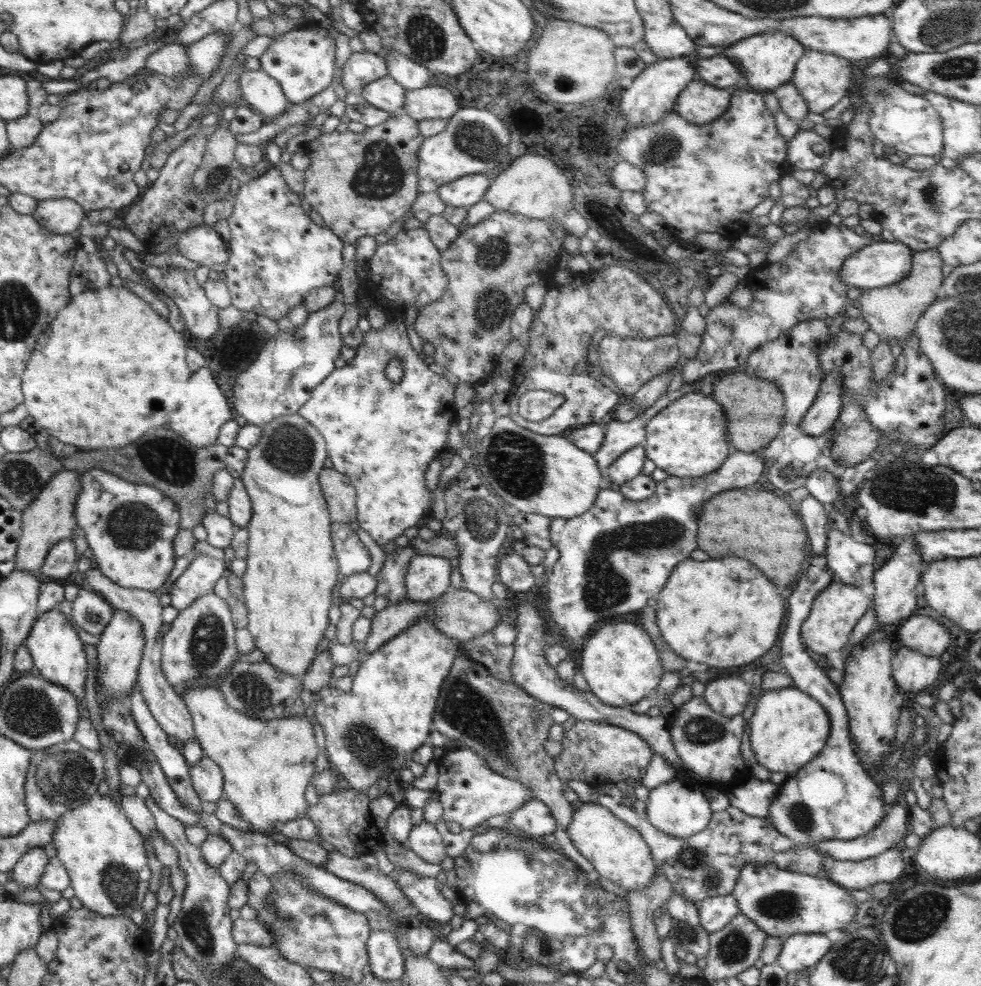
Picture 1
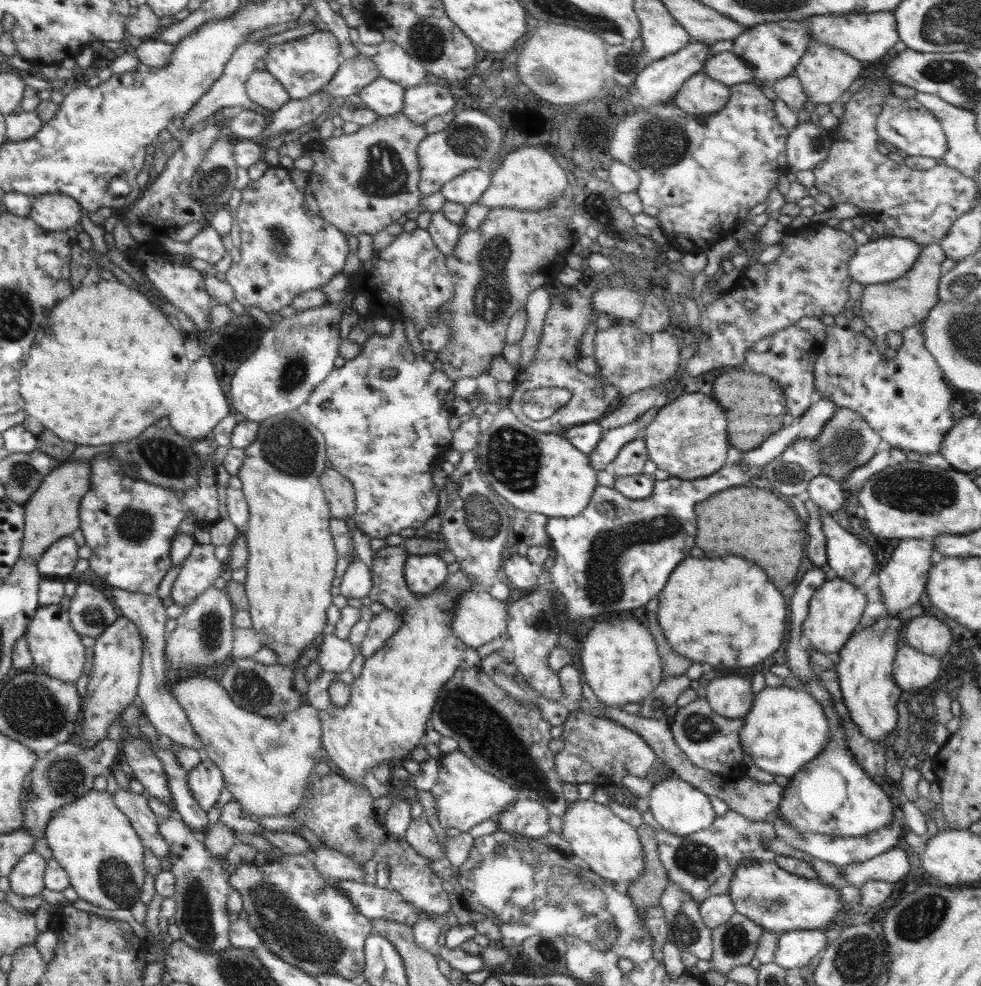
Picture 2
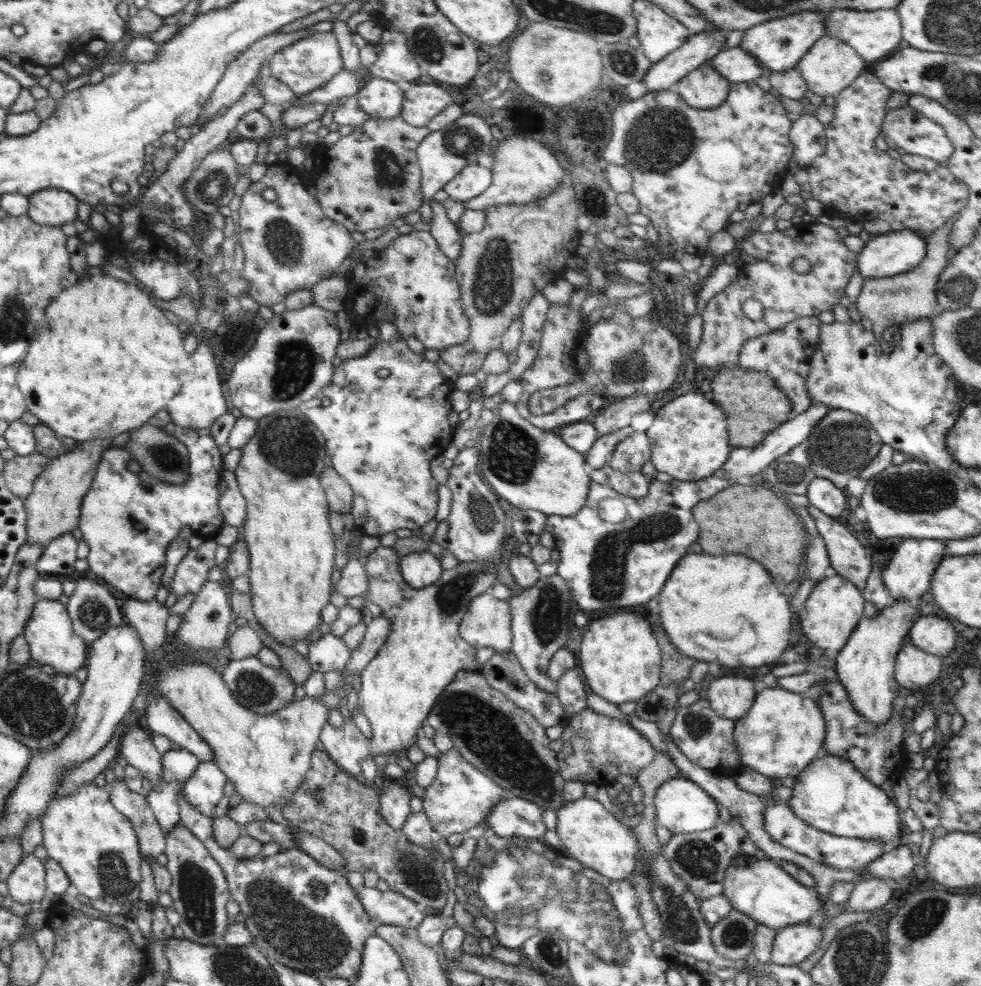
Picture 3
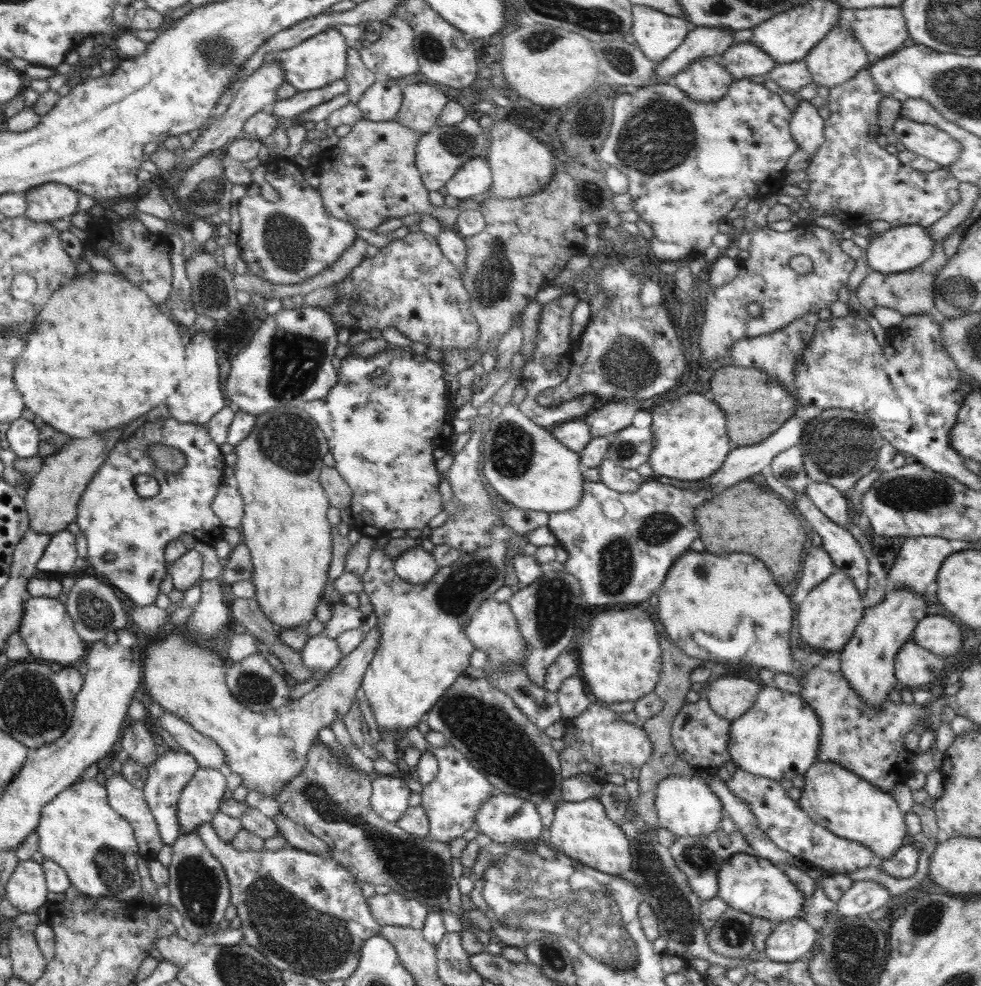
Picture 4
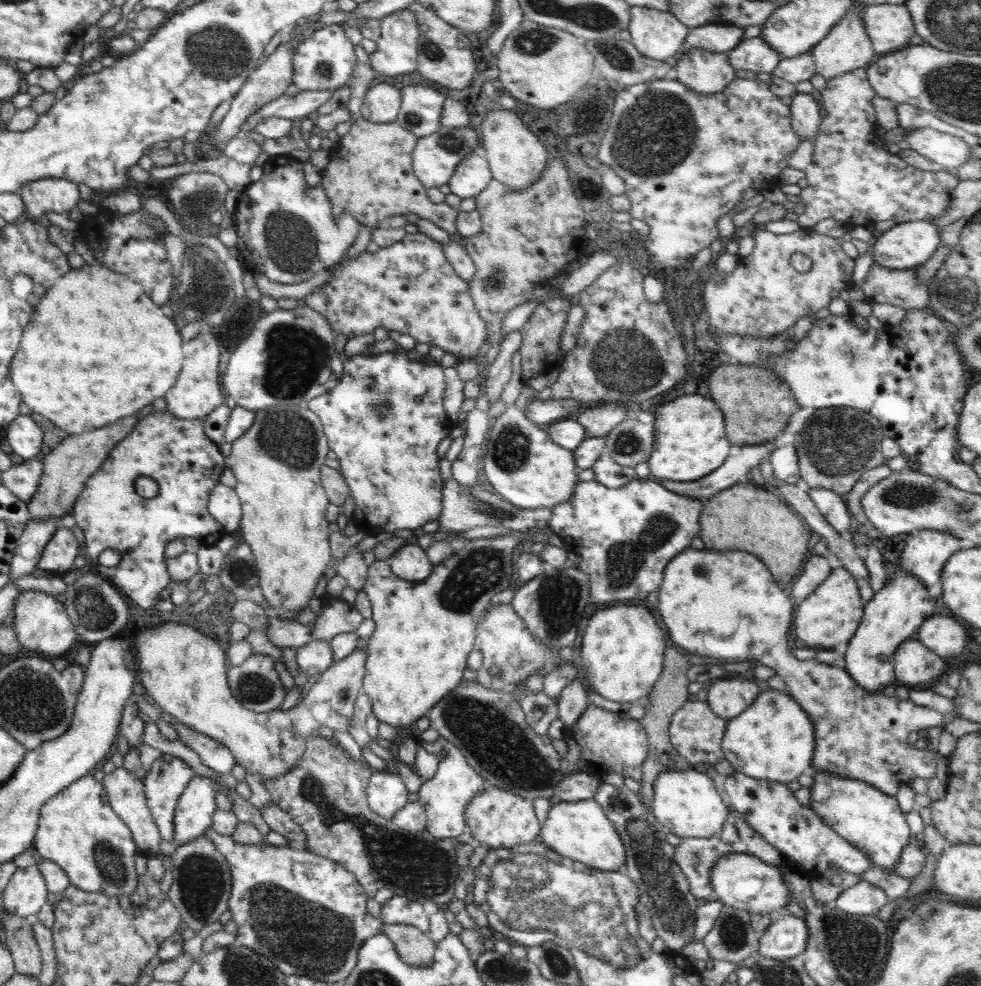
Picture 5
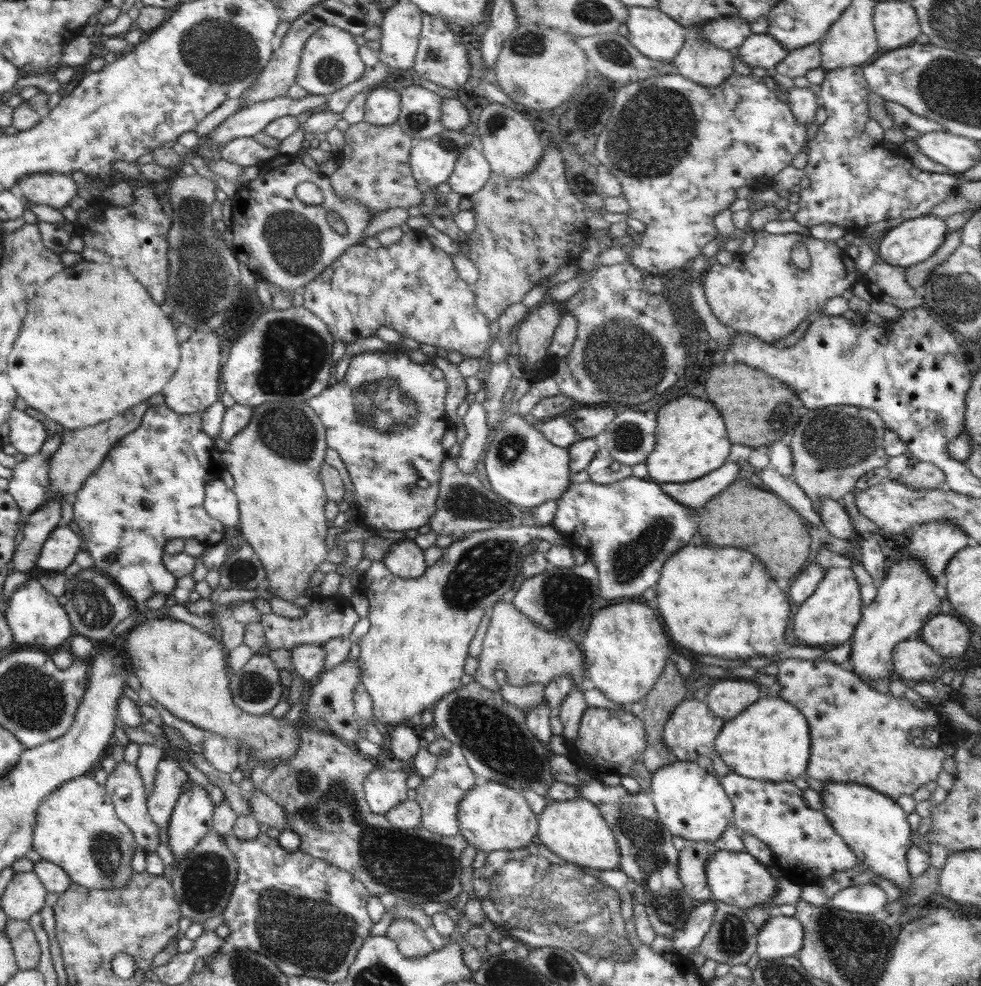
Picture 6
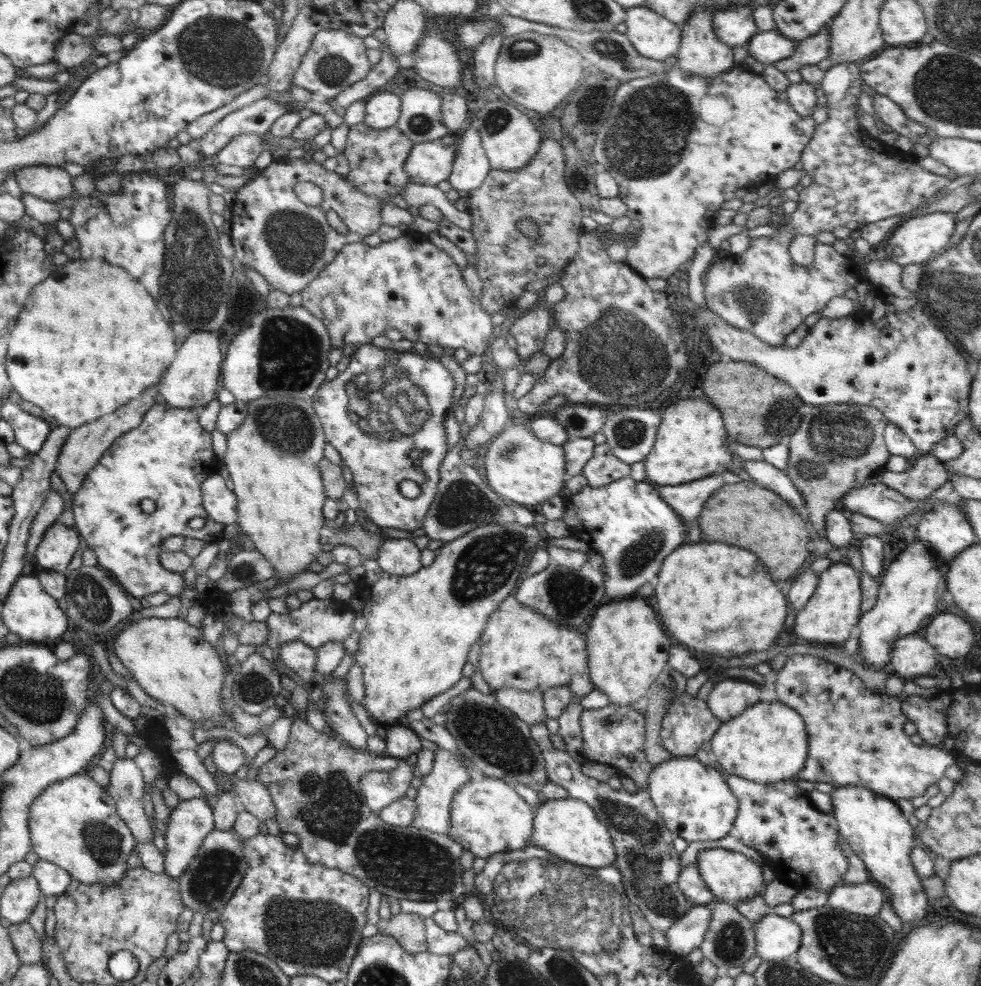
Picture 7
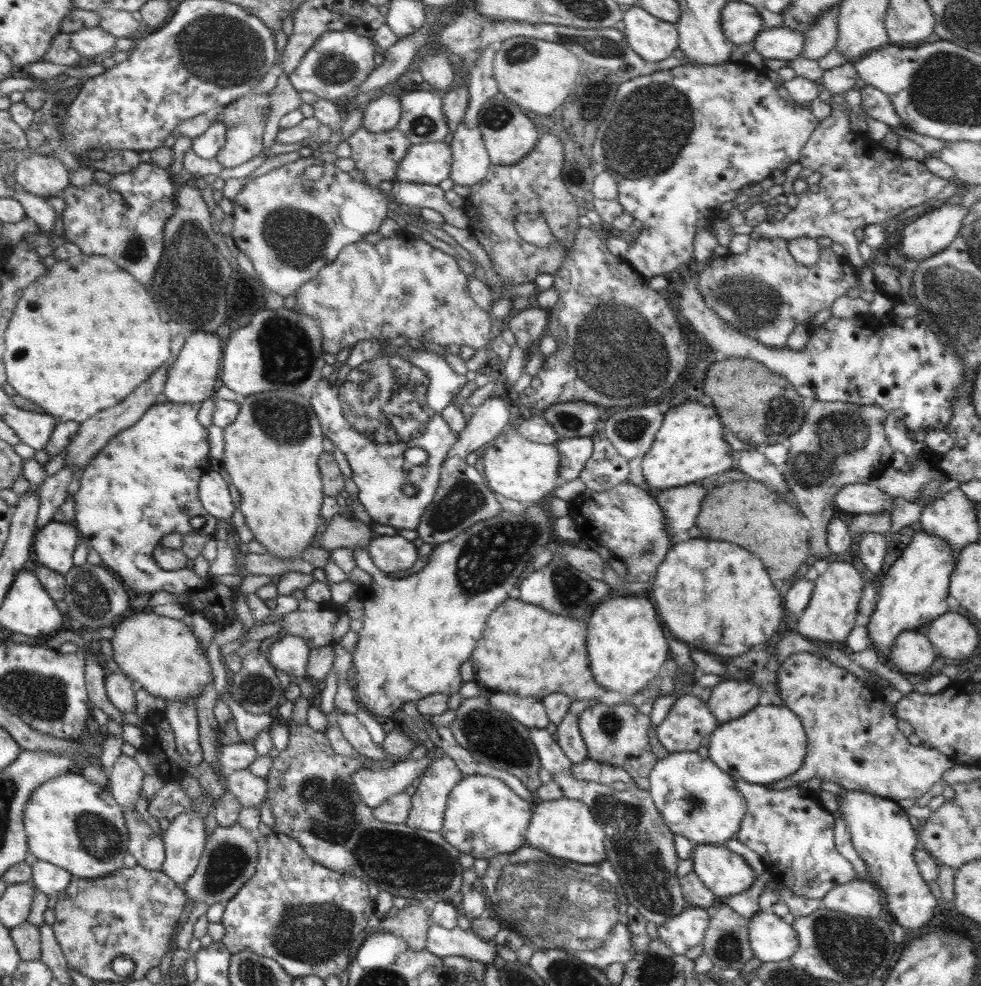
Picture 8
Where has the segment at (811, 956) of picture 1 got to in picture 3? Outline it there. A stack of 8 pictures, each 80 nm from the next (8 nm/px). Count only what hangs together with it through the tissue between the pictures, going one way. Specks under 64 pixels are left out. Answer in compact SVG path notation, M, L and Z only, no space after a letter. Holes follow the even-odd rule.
M812 923L781 928L773 940L771 961L782 966L799 965L818 948L821 940L821 929Z

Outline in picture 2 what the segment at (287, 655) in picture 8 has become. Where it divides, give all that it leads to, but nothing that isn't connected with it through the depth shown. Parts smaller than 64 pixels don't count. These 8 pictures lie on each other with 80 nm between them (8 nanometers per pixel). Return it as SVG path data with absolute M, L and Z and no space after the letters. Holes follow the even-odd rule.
M334 634L322 635L319 639L320 655L315 659L326 672L341 673L349 670L356 652L353 645L346 640L340 640Z

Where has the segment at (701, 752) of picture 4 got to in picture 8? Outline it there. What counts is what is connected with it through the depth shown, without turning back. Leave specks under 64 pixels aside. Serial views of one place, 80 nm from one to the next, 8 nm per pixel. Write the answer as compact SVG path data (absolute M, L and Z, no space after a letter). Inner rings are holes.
M687 692L676 699L656 731L660 744L669 753L692 752L718 724L698 693Z

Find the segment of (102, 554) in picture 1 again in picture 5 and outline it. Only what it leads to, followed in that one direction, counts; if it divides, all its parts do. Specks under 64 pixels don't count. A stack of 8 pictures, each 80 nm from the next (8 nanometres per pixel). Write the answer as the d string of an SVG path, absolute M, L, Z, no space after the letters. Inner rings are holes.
M168 410L152 411L139 420L130 434L109 452L102 466L86 481L82 494L76 500L74 516L78 528L83 530L85 536L82 551L88 558L88 569L123 590L140 608L154 608L160 600L161 592L170 584L171 578L165 563L167 542L192 536L202 544L214 545L228 534L208 513L207 508L212 489L220 483L220 474L226 468L226 455L221 446L206 436L203 422L204 419L178 418ZM138 476L150 476L158 483L159 491L155 498L142 498L136 493L134 481ZM107 548L120 552L121 558L116 566L106 567L98 562L98 556Z

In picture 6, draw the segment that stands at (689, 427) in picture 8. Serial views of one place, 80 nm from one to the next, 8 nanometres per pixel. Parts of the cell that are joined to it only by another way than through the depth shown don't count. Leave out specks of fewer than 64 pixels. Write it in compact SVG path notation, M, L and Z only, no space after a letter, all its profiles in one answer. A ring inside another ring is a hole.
M682 396L657 411L656 443L645 460L648 480L656 483L693 481L729 461L732 444L726 438L722 416L712 402Z

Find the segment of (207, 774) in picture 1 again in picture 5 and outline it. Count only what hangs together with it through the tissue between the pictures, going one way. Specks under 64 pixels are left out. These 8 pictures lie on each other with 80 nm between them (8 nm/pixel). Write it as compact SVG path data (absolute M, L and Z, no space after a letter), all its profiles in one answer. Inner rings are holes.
M196 775L186 785L184 792L178 799L178 804L174 813L174 844L180 847L180 844L190 843L211 828L213 814L217 811L215 801L216 793L219 792L217 782L211 776Z

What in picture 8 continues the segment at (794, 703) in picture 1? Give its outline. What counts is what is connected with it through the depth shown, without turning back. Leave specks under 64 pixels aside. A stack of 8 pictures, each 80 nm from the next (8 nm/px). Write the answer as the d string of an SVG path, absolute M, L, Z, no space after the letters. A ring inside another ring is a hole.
M758 705L734 720L719 723L710 734L709 759L733 779L769 785L793 775L804 762L807 734L802 721L786 705Z

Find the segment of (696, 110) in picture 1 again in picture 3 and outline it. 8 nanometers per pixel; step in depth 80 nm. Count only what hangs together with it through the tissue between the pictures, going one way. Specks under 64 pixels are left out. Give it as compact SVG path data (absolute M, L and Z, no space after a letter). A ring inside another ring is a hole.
M705 62L678 81L672 92L678 93L692 108L713 109L726 100L730 85L730 81L713 69L711 62Z

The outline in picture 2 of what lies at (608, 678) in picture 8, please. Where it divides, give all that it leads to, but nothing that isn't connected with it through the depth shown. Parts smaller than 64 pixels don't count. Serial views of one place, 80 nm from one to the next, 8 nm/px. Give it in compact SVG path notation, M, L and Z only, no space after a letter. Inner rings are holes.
M616 618L591 624L580 652L582 679L610 707L640 703L664 679L662 660L644 624L636 618Z

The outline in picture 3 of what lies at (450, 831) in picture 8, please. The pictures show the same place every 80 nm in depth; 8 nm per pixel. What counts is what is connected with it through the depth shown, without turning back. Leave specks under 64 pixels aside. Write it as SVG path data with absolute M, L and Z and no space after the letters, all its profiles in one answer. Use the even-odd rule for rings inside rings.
M525 798L500 799L483 823L501 838L544 838L546 825L542 821L543 808Z

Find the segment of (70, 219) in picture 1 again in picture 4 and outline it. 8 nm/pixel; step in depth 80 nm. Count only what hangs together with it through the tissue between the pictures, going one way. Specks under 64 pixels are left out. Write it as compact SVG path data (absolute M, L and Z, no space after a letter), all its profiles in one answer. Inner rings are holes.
M46 183L24 193L27 202L25 217L36 222L50 223L78 211L78 193L65 184Z

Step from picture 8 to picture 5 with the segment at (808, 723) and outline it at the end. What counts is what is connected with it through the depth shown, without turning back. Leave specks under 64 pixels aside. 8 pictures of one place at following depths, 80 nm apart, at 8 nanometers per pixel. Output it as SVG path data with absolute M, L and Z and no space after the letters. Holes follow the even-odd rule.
M685 548L666 565L662 584L654 595L654 600L658 602L658 612L660 612L658 617L664 618L670 640L682 646L684 650L706 656L708 650L706 646L700 644L698 634L704 634L704 632L712 634L716 630L714 626L720 624L724 626L722 630L732 628L734 630L732 636L736 636L740 644L746 644L742 648L742 654L736 656L736 660L754 660L754 665L774 669L776 675L785 682L784 692L807 712L809 719L813 722L815 747L811 766L814 770L867 782L892 797L899 791L899 788L911 785L917 778L928 780L931 776L935 776L937 752L930 750L929 747L916 749L908 744L906 738L910 732L918 731L923 734L927 728L941 726L943 714L936 712L933 708L918 706L910 699L901 700L897 696L888 697L882 692L867 692L844 669L834 668L816 660L800 661L794 657L787 643L794 604L776 586L766 566L752 554L742 552L742 550L714 552L714 550Z

